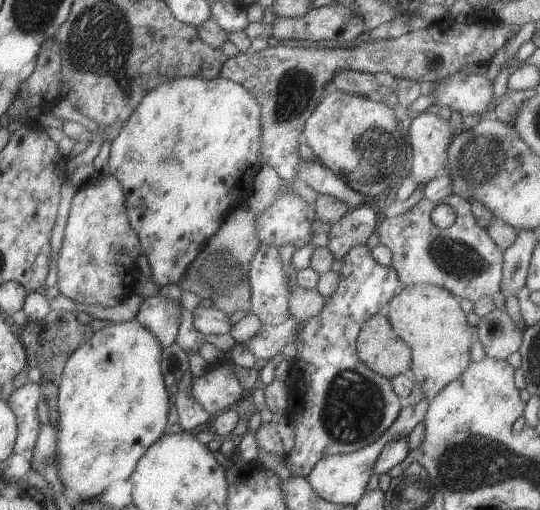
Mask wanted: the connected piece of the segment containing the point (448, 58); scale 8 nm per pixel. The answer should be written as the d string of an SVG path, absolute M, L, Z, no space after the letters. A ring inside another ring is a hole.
M450 17L443 19L439 23L433 23L425 29L417 31L408 31L397 38L375 38L366 42L358 43L355 47L347 48L297 48L288 47L287 45L275 45L270 43L263 50L254 52L251 50L238 52L235 57L227 58L221 66L220 77L227 78L237 85L241 85L243 89L248 89L249 93L255 97L257 105L261 107L261 119L259 119L259 127L261 127L261 147L259 150L262 163L272 167L277 173L279 179L290 182L295 179L295 169L299 165L299 148L301 133L304 128L304 121L313 113L315 106L321 101L325 94L326 85L331 82L333 75L340 71L358 71L369 72L375 74L379 71L390 73L395 77L403 77L421 83L435 83L439 79L445 79L449 75L459 72L461 67L465 65L481 65L488 64L499 49L513 35L513 26L510 24L496 23L463 23L463 25L454 22Z

